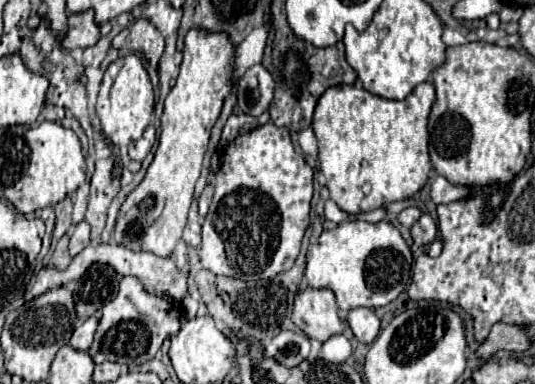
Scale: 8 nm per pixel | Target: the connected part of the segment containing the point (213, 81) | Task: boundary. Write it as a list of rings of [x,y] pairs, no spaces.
[[[191,29],[187,33],[181,71],[165,99],[155,157],[143,181],[127,195],[119,209],[113,231],[115,243],[131,251],[151,251],[159,257],[169,257],[173,253],[187,223],[211,127],[215,125],[221,105],[233,87],[233,53],[235,47],[229,43],[225,33],[207,33],[201,29]]]

